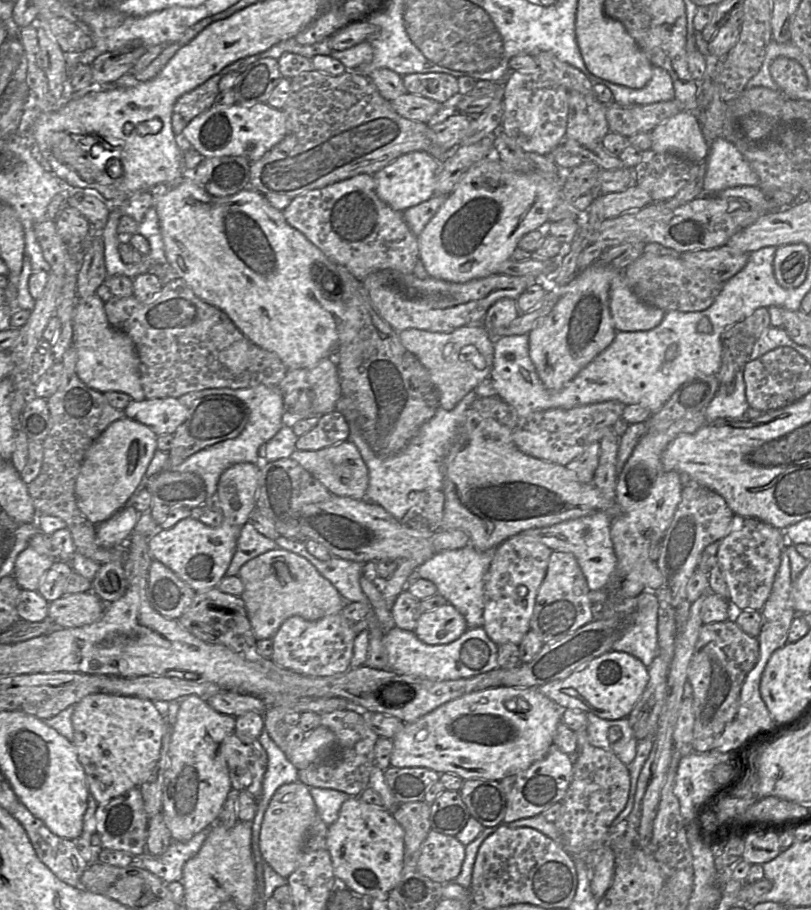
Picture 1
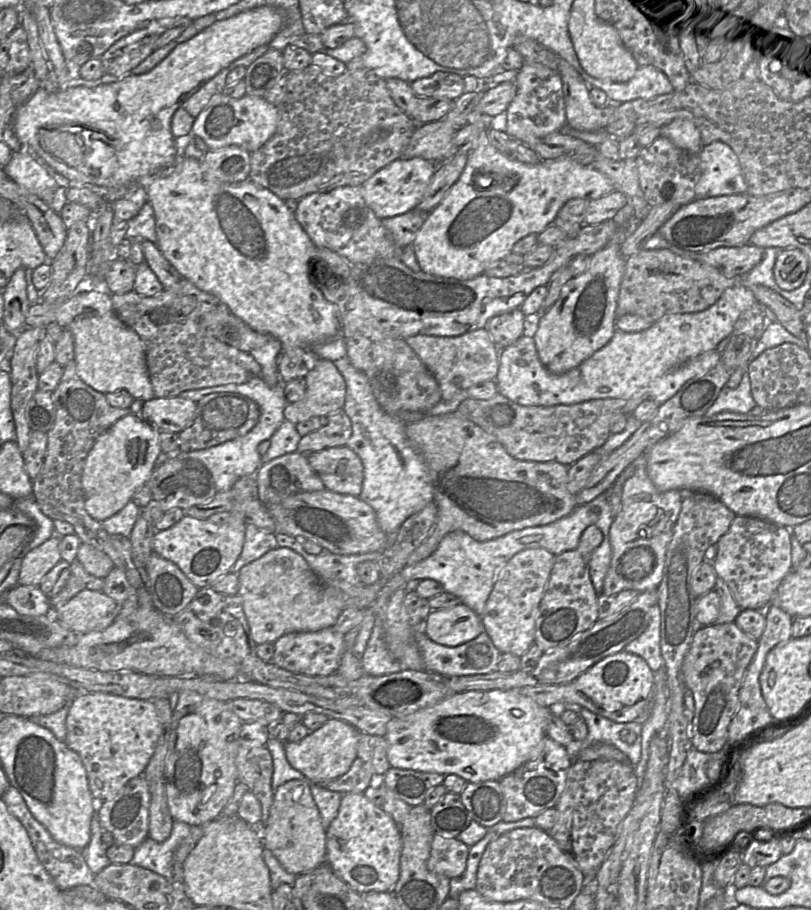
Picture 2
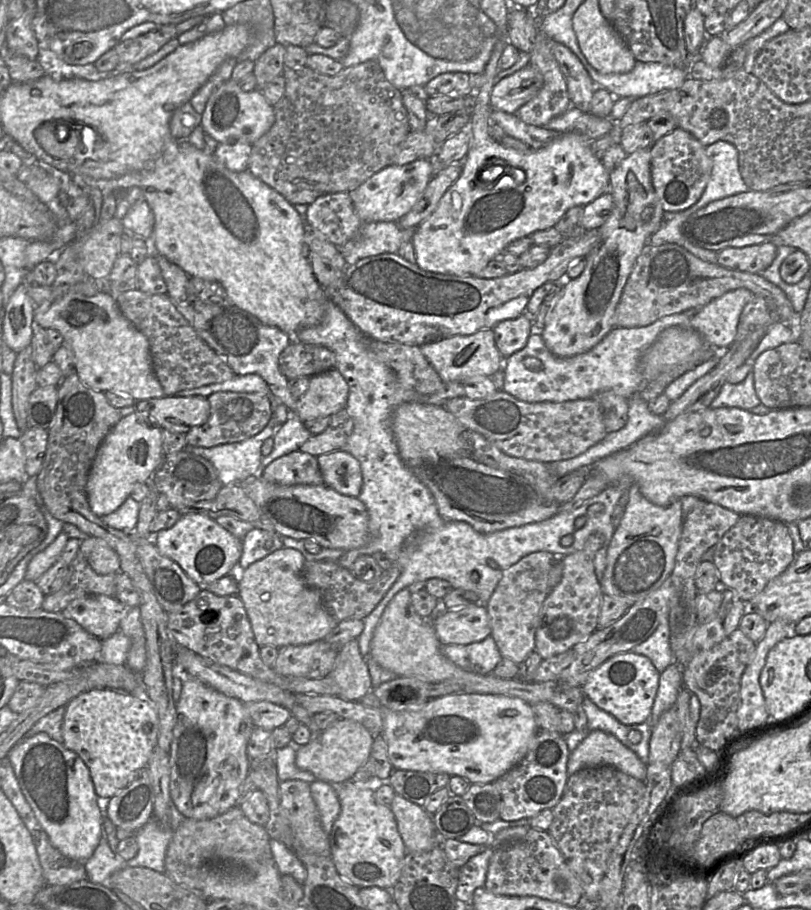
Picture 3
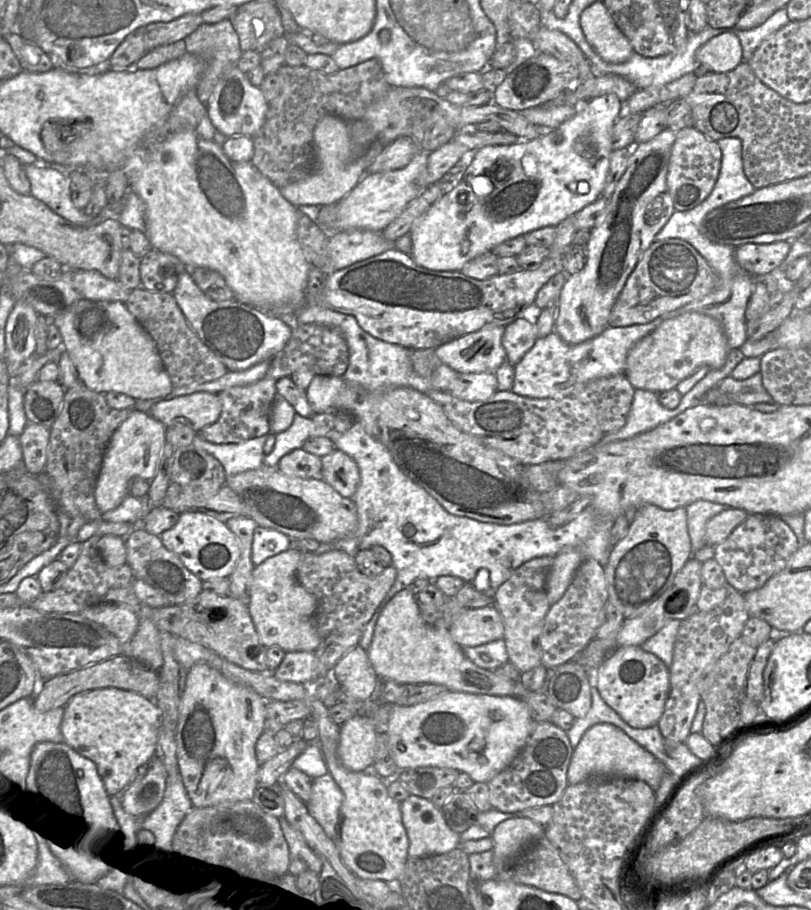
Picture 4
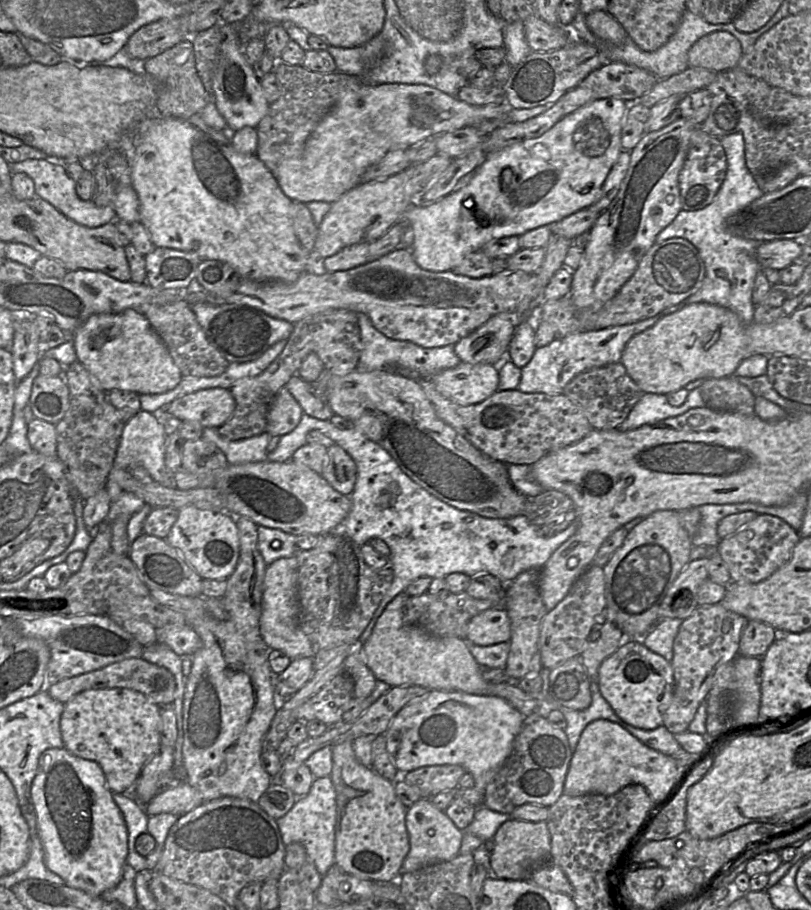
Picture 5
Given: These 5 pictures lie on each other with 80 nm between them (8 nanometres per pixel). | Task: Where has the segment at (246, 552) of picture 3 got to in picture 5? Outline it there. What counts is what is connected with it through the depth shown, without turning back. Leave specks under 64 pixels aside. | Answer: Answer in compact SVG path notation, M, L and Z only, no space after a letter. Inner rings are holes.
M264 526L257 527L258 550L267 565L279 558L288 558L298 552L296 535L279 529Z

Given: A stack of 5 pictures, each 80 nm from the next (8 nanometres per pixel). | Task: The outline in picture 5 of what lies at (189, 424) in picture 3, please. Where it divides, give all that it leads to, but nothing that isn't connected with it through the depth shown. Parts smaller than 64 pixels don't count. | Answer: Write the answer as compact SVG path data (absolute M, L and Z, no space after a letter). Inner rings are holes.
M210 388L199 390L173 400L167 412L179 422L198 423L204 428L219 428L230 419L235 400L230 390Z

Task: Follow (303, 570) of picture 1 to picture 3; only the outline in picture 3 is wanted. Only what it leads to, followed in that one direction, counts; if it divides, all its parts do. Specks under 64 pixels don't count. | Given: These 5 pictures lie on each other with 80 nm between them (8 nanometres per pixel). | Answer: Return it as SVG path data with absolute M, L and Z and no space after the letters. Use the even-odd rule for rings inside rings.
M291 547L280 548L238 572L238 596L242 600L259 647L272 645L277 648L287 645L310 644L324 640L339 623L326 608L321 593L309 587L302 572L306 560L301 552Z

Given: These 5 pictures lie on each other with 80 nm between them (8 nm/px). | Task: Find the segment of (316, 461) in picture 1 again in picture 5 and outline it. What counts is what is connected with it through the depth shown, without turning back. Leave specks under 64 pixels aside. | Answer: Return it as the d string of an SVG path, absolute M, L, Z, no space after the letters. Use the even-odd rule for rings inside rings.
M338 444L328 448L322 476L339 493L350 496L357 480L357 465Z

